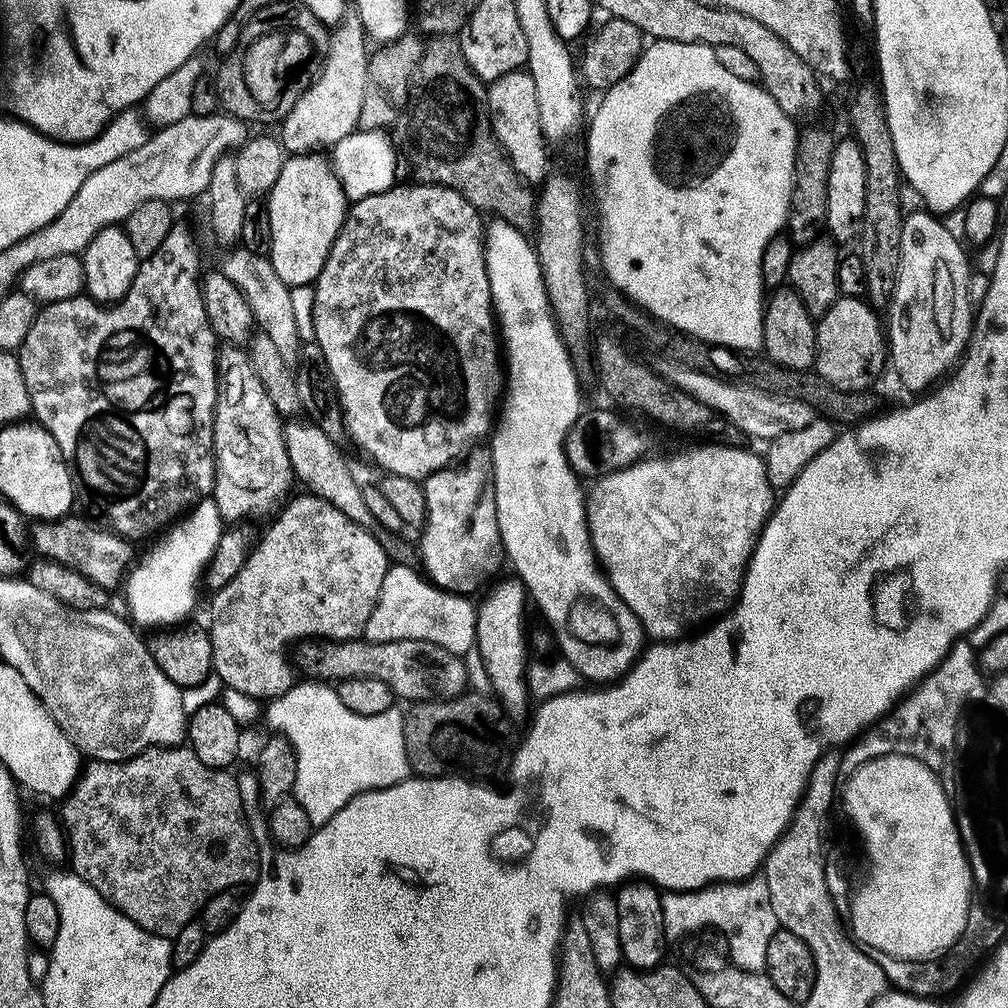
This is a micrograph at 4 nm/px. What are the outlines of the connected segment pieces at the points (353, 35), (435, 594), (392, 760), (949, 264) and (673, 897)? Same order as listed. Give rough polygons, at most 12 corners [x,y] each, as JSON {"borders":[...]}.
{"borders":[[[345,15],[315,80],[279,125],[285,153],[357,131],[370,41]],[[411,563],[382,578],[364,627],[374,642],[476,643],[477,605]],[[293,683],[263,709],[313,826],[409,779],[404,712]],[[909,211],[886,312],[890,368],[912,394],[960,363],[970,256]],[[763,875],[664,892],[665,937],[715,930],[764,972],[778,925]]]}

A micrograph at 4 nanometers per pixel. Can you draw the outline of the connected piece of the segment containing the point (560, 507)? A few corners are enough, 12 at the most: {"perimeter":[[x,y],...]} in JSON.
{"perimeter":[[484,233],[506,361],[490,436],[507,563],[585,681],[646,633],[592,551],[582,413],[536,249]]}

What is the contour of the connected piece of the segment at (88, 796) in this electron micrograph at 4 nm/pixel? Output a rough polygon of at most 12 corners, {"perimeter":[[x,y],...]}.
{"perimeter":[[187,746],[92,760],[84,877],[173,937],[259,878],[236,776]]}

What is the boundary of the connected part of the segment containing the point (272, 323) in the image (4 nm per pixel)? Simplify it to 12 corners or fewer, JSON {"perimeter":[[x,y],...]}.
{"perimeter":[[236,246],[222,271],[289,362],[301,351],[292,289],[267,255]]}

